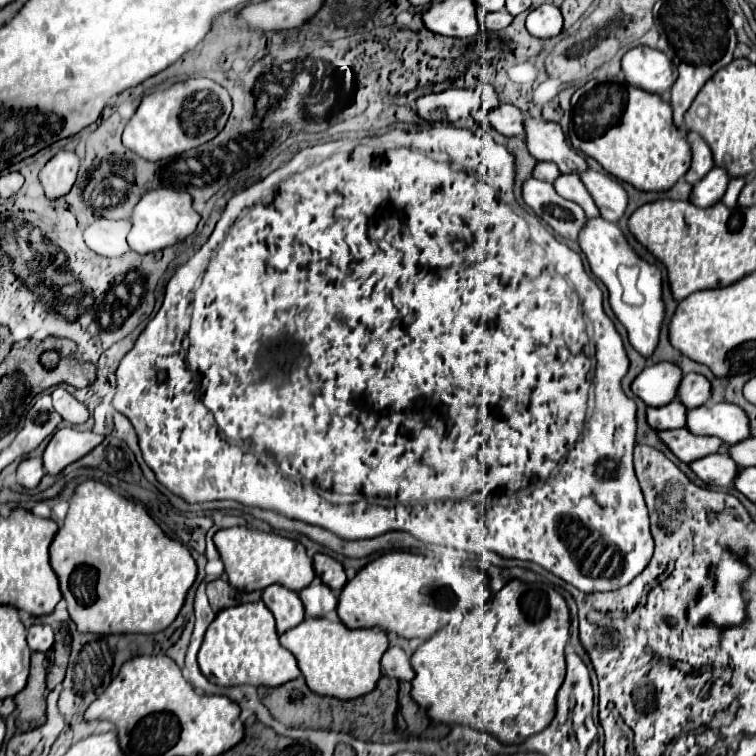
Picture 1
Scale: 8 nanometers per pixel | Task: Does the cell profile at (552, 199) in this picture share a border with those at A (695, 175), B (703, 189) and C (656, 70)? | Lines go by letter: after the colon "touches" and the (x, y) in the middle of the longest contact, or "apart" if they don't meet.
A: apart
B: apart
C: apart

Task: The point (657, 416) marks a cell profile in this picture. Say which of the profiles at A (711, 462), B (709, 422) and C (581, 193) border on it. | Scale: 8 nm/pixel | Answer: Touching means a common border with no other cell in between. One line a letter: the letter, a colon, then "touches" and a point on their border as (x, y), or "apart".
A: apart
B: touches (685, 417)
C: apart

